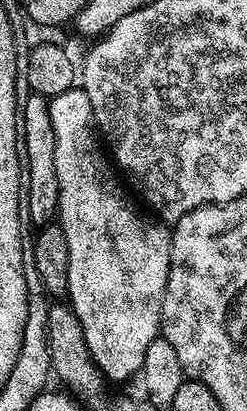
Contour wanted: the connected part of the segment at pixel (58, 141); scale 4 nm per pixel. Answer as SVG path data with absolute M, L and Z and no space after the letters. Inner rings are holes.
M74 87L63 91L62 94L48 98L48 102L51 127L55 131L53 166L59 179L56 216L67 235L67 301L81 320L87 347L102 374L106 378L129 377L132 373L134 376L140 374L147 347L151 347L151 343L161 332L161 304L171 263L171 229L168 224L152 216L144 217L125 198L120 183L113 178L114 170L111 165L109 170L109 165L97 146L99 133L95 128L91 99L87 99L84 88Z

